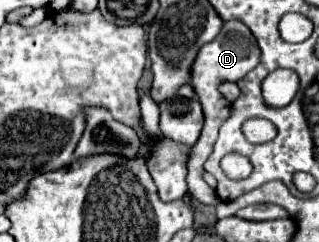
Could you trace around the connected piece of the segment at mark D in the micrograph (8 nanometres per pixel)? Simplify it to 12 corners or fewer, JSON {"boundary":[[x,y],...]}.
{"boundary":[[240,21],[200,49],[190,85],[206,123],[188,161],[188,195],[220,203],[202,179],[230,103],[218,87],[240,81],[260,47]]}

